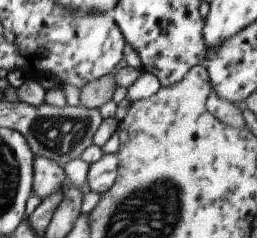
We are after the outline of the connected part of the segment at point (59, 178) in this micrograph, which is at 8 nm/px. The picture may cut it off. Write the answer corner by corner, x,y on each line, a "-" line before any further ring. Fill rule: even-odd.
44,157
33,158
31,189
40,199
54,194
65,183
68,180
58,164

